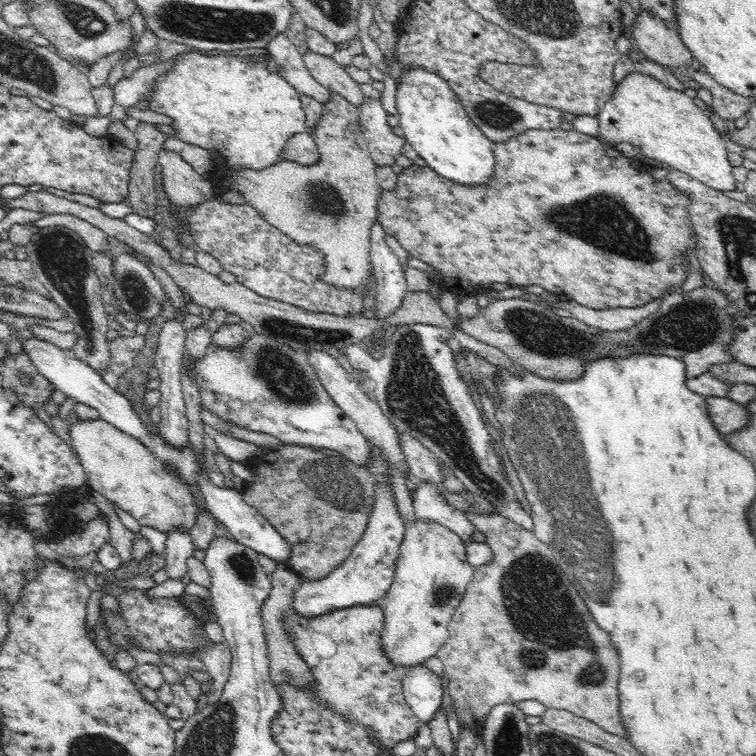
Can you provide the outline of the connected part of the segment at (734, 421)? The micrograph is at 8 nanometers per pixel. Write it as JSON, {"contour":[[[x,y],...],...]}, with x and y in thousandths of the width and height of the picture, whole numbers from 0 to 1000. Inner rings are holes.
{"contour":[[[931,525],[938,536],[937,549],[944,557],[947,567],[964,573],[985,562],[985,538],[966,528],[952,525]]]}

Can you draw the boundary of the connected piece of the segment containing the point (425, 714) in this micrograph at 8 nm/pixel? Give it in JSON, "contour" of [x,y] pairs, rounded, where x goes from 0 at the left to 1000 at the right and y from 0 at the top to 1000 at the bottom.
{"contour":[[[561,878],[556,884],[548,884],[537,892],[534,897],[534,918],[537,921],[538,931],[542,931],[548,944],[553,947],[554,952],[569,954],[582,940],[582,931],[585,931],[585,921],[587,921],[586,898],[583,898],[569,885],[561,884]]]}

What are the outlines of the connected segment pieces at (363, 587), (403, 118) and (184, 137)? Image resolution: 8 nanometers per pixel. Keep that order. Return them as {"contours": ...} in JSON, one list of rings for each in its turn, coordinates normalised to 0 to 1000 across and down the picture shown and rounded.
{"contours":[[[[491,591],[491,607],[484,618],[499,632],[499,656],[487,685],[487,696],[481,698],[480,710],[466,722],[463,733],[455,743],[442,751],[434,761],[421,765],[401,765],[397,778],[388,787],[388,806],[397,815],[423,815],[429,810],[444,807],[447,803],[463,803],[504,798],[521,767],[521,746],[524,745],[525,722],[534,697],[534,681],[529,681],[521,652],[516,644],[515,612],[503,594]]],[[[545,90],[529,99],[522,128],[528,168],[537,180],[537,188],[566,214],[566,222],[599,243],[634,247],[646,241],[655,225],[653,188],[620,159],[603,123],[593,116],[587,106],[563,91]]],[[[266,67],[238,70],[229,77],[225,93],[206,102],[200,120],[190,128],[198,146],[229,156],[233,173],[229,180],[235,185],[295,204],[299,213],[296,225],[303,229],[317,222],[347,225],[373,213],[373,196],[386,180],[409,175],[397,136],[399,124],[365,94],[354,93],[352,78],[331,81],[325,75],[278,74]]]]}

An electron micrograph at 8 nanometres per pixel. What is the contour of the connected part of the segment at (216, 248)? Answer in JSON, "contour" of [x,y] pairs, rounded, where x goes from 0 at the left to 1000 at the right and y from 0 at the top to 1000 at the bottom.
{"contour":[[[283,265],[283,267],[275,267],[267,275],[262,275],[249,288],[249,294],[254,296],[254,310],[257,310],[261,331],[284,339],[291,345],[295,357],[307,360],[313,373],[333,386],[339,386],[349,394],[369,397],[410,413],[458,418],[481,411],[480,392],[474,384],[470,384],[470,380],[455,380],[454,377],[450,380],[450,377],[442,377],[429,369],[431,362],[430,341],[422,331],[417,331],[417,327],[407,321],[397,321],[393,315],[386,316],[368,300],[360,299],[332,270],[304,272],[291,265]]]}

